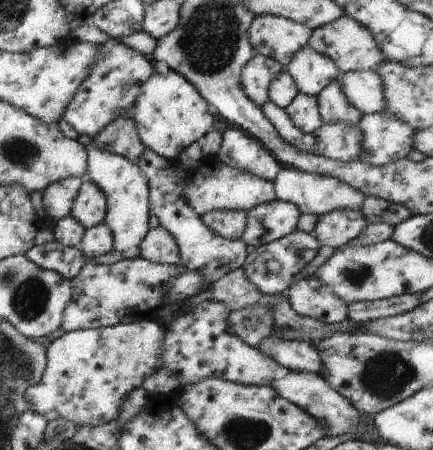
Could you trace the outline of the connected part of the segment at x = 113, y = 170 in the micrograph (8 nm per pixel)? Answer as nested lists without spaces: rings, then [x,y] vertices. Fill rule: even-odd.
[[[92,140],[84,147],[87,153],[85,179],[90,180],[105,195],[103,223],[112,234],[113,250],[123,259],[137,258],[139,243],[148,231],[147,219],[150,214],[146,178],[137,165],[122,156],[99,150]]]

